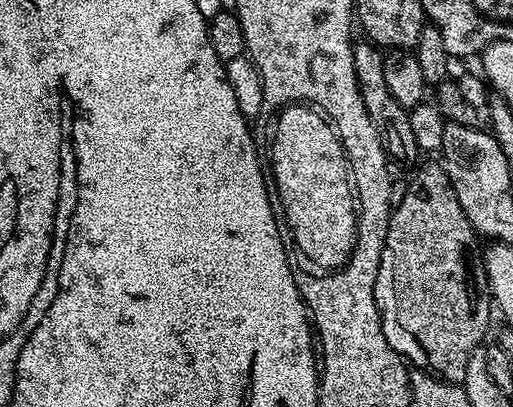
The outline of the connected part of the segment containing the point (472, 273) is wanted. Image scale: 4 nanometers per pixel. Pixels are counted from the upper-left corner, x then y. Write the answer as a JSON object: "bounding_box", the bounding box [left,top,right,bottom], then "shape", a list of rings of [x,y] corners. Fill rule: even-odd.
{"bounding_box":[382,163,494,383],"shape":[[[436,163],[436,165],[424,165],[420,170],[416,173],[416,178],[411,178],[408,181],[408,186],[406,187],[406,195],[402,195],[402,203],[398,203],[395,205],[392,211],[392,218],[388,220],[388,234],[386,235],[386,253],[390,258],[390,265],[392,261],[392,306],[389,309],[385,308],[382,313],[382,320],[384,322],[384,334],[386,335],[386,343],[390,343],[390,347],[394,347],[394,351],[399,357],[403,357],[405,362],[409,366],[415,367],[417,370],[423,371],[433,377],[436,378],[437,381],[447,381],[449,383],[462,383],[466,379],[466,363],[470,359],[470,355],[474,352],[475,349],[481,348],[482,342],[480,340],[483,339],[484,336],[488,333],[488,324],[492,321],[492,313],[494,315],[494,300],[492,298],[491,288],[488,285],[487,274],[484,271],[484,263],[483,260],[478,256],[478,249],[476,253],[476,249],[472,244],[478,241],[478,234],[475,229],[472,228],[472,224],[466,219],[466,215],[462,211],[462,203],[458,203],[458,195],[454,191],[454,187],[450,183],[450,179],[448,178],[448,172],[444,170],[443,164]]]}

